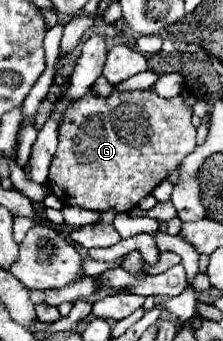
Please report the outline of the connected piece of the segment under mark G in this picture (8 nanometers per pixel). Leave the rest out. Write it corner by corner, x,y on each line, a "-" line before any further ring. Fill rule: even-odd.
115,88
111,90
109,96
101,98
101,96
95,96
93,92
87,92
83,94
79,100
71,102
65,110
65,116
63,116
63,122
59,124
59,146
57,146
57,152
55,152
55,158
51,162
51,170
49,170
49,188
53,190
53,194
61,200
63,206
79,206
79,208
87,208
87,210
95,210
95,212
129,212
133,210
141,198
145,198
147,194
153,192
153,188
177,166
181,164
181,160
191,154
195,150
195,128
191,126
191,112
185,108
185,102
181,96
175,96
175,98
161,98
157,96
153,90
135,90
135,92
117,92

